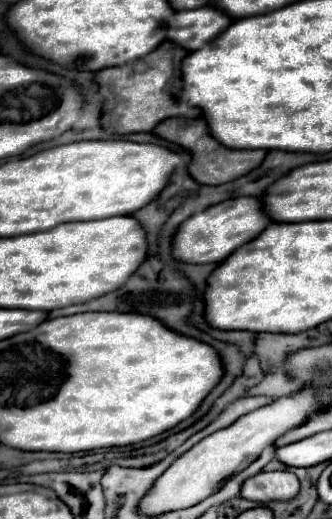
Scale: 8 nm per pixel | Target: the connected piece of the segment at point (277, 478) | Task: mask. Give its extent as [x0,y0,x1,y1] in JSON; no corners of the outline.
[240,471,300,503]

